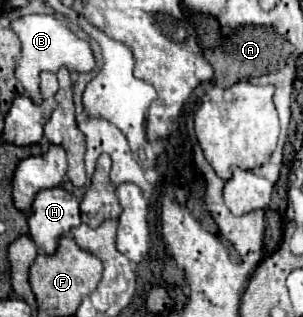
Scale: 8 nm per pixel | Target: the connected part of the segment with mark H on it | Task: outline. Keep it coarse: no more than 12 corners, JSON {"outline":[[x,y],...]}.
{"outline":[[39,190],[27,220],[45,254],[81,224],[67,190]]}

